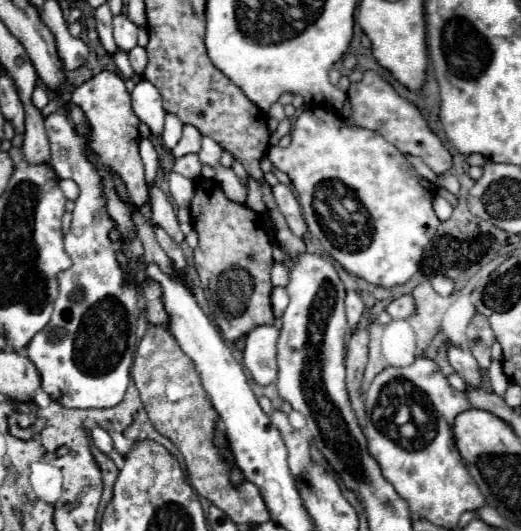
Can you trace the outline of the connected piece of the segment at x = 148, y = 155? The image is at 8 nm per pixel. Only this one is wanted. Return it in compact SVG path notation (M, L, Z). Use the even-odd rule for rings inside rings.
M143 138L139 142L139 152L141 152L141 160L145 164L145 180L149 184L153 184L155 182L155 172L157 172L157 152L155 152L149 138Z

